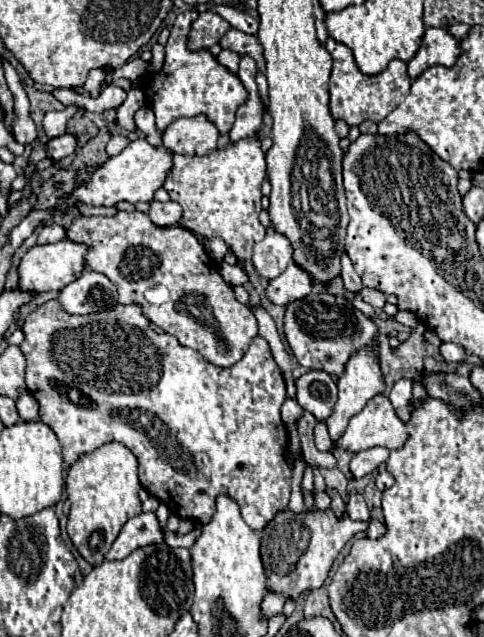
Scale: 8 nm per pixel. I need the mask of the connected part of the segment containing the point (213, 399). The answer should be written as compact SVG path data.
M52 299L44 305L40 305L36 311L32 311L22 327L26 339L20 345L24 357L26 357L26 385L30 389L30 393L36 397L38 405L40 405L40 419L56 433L60 445L62 445L62 457L64 463L70 467L74 465L74 461L78 461L78 457L92 453L94 449L98 449L104 443L110 441L120 441L124 443L138 459L138 477L142 487L158 497L164 505L168 505L168 509L182 517L182 519L190 519L190 521L200 521L202 525L206 525L206 521L210 521L210 517L214 515L214 501L218 495L226 493L228 497L232 497L242 513L242 519L248 523L248 527L252 527L254 531L262 531L280 511L288 509L288 499L290 499L290 481L292 481L292 469L286 463L286 449L288 449L288 431L280 419L280 407L286 399L286 383L284 377L280 373L280 367L276 365L272 351L268 347L268 343L262 337L254 337L254 341L250 343L250 349L246 351L246 355L232 367L224 369L224 367L214 367L212 363L204 361L202 355L190 347L182 347L178 343L176 337L168 335L168 333L158 333L150 327L150 321L144 317L142 309L138 305L116 305L110 311L102 311L102 313L92 313L92 315L70 315L62 309L62 305Z

